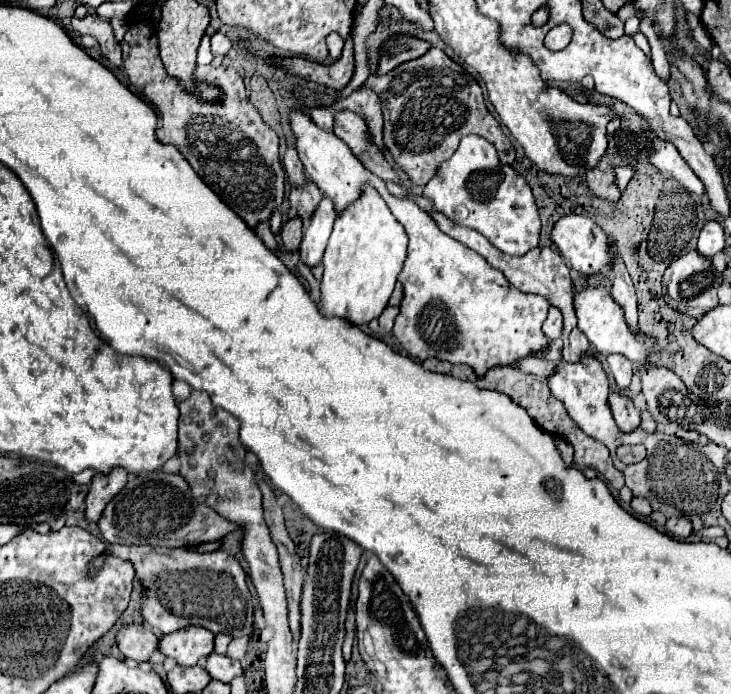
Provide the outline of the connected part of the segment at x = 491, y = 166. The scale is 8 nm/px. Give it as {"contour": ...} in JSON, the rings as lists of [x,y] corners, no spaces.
{"contour":[[[470,134],[470,136],[462,138],[454,156],[448,162],[444,162],[438,168],[436,176],[426,184],[424,196],[434,200],[434,206],[438,212],[442,212],[444,216],[448,216],[452,222],[456,222],[458,225],[472,228],[472,230],[484,234],[504,254],[524,256],[530,248],[538,246],[540,218],[538,218],[538,208],[536,208],[530,186],[514,168],[510,168],[508,164],[502,164],[496,148],[492,148],[492,144],[480,136]]]}

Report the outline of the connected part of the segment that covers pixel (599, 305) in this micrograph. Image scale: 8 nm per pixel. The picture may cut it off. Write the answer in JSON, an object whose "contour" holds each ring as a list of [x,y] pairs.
{"contour":[[[584,288],[580,292],[574,294],[574,308],[576,308],[576,316],[578,316],[578,328],[586,334],[586,338],[590,340],[590,344],[604,356],[608,354],[622,354],[628,360],[632,360],[636,366],[644,364],[648,360],[658,360],[658,352],[656,352],[656,342],[650,340],[650,336],[638,334],[634,336],[634,332],[628,330],[628,324],[624,320],[624,312],[620,308],[620,304],[616,304],[610,296],[608,290],[604,288]]]}

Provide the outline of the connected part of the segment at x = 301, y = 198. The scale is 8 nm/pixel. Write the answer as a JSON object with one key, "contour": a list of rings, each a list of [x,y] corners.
{"contour":[[[310,180],[308,184],[300,186],[300,188],[292,188],[290,190],[290,206],[294,206],[298,210],[298,216],[308,222],[312,218],[312,212],[316,210],[318,202],[322,200],[322,192],[316,188],[316,184]]]}

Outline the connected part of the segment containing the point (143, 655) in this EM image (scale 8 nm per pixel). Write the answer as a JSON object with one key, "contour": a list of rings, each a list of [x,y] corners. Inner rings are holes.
{"contour":[[[128,624],[128,626],[122,626],[116,634],[116,644],[120,648],[120,652],[130,658],[130,660],[136,660],[136,662],[146,662],[150,658],[152,652],[158,650],[158,636],[140,626],[140,624]]]}

